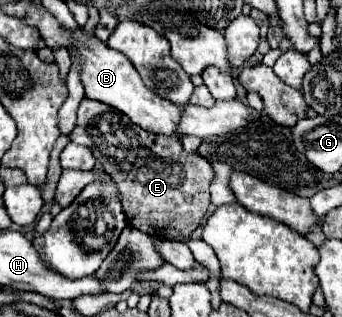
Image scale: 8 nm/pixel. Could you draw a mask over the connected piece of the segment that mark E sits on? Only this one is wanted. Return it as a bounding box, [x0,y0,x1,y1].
[70,99,214,239]

